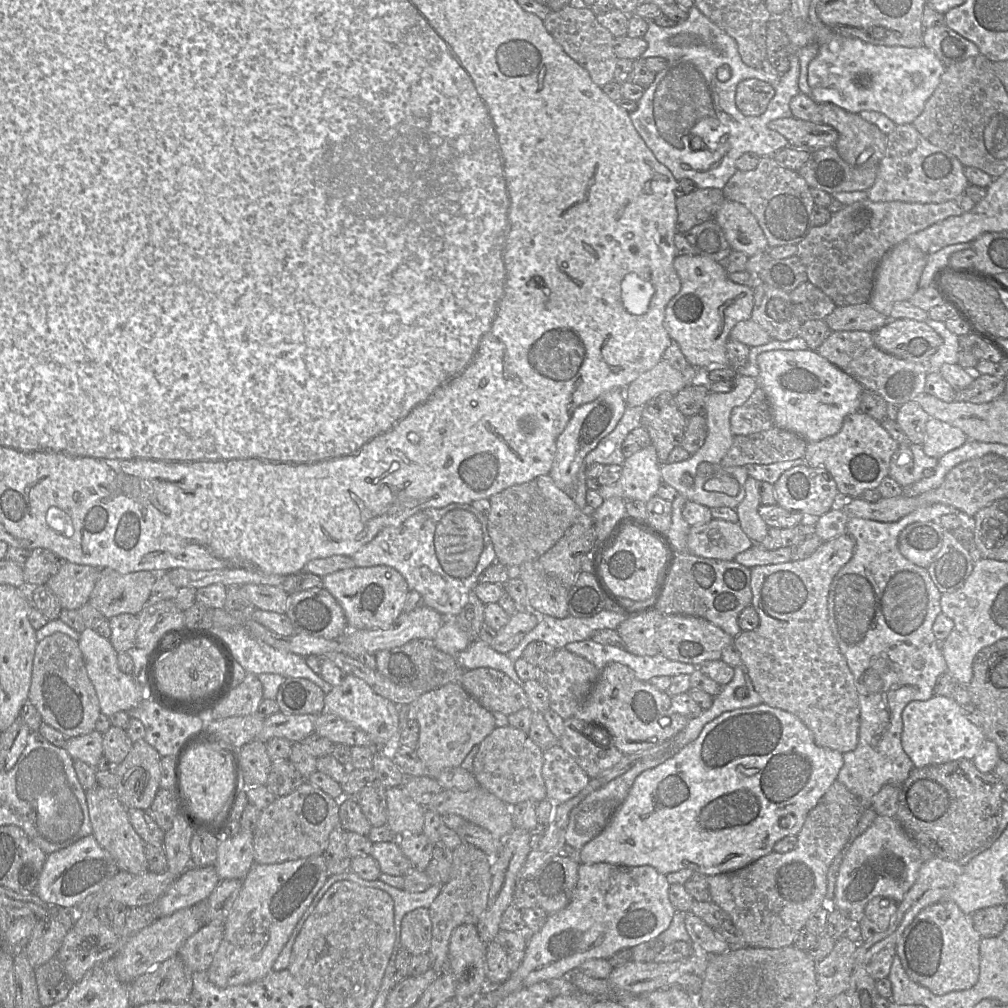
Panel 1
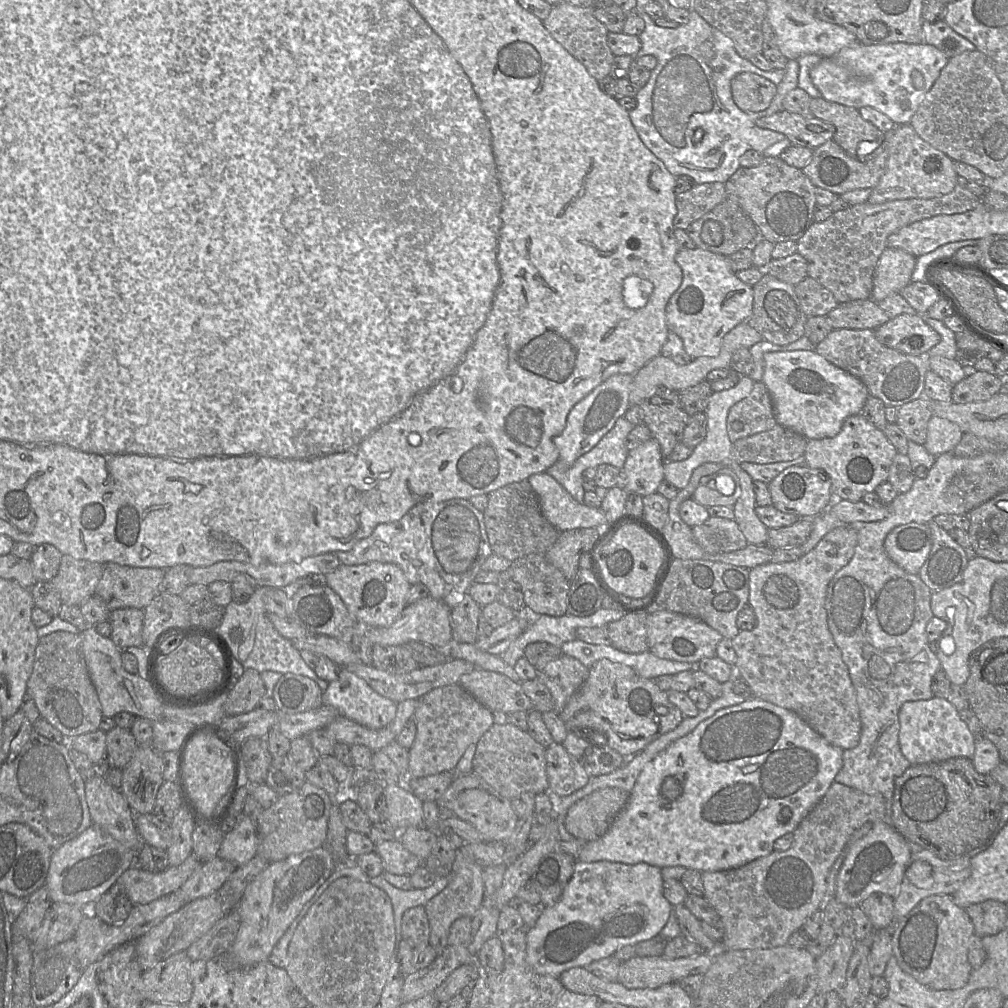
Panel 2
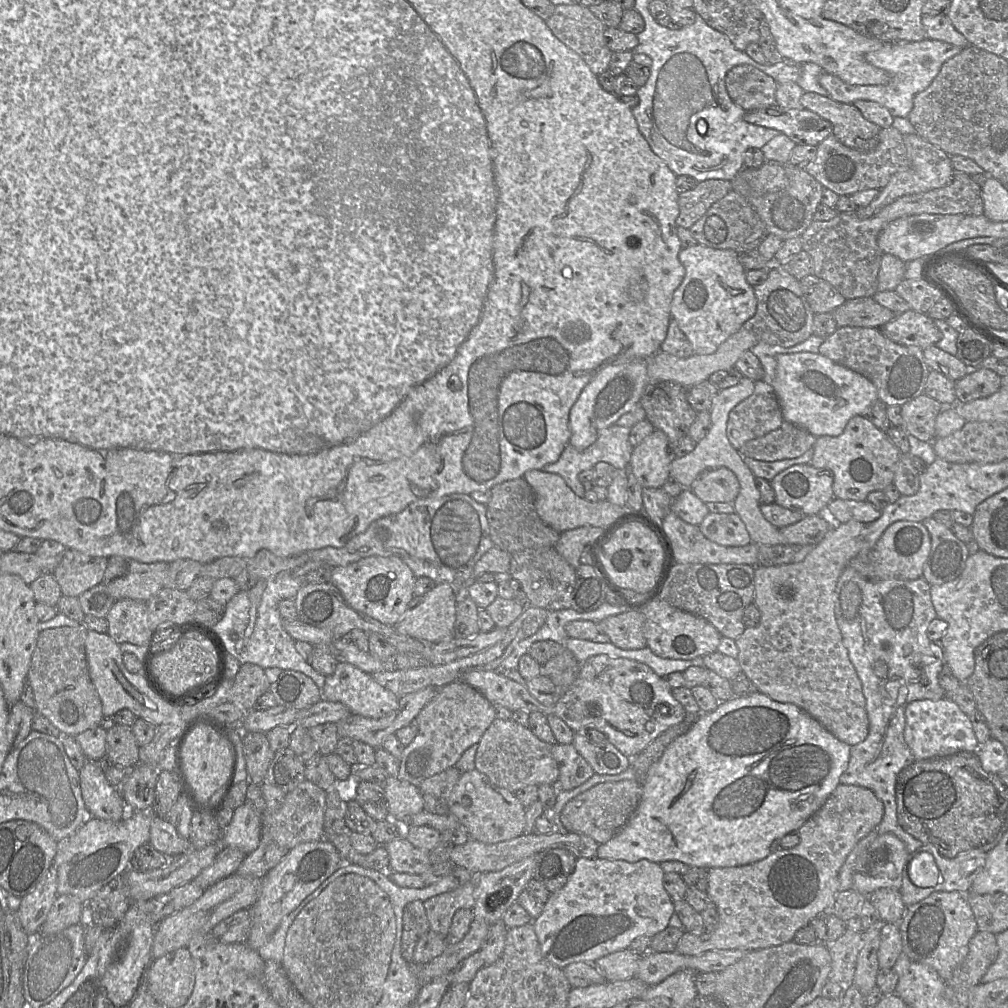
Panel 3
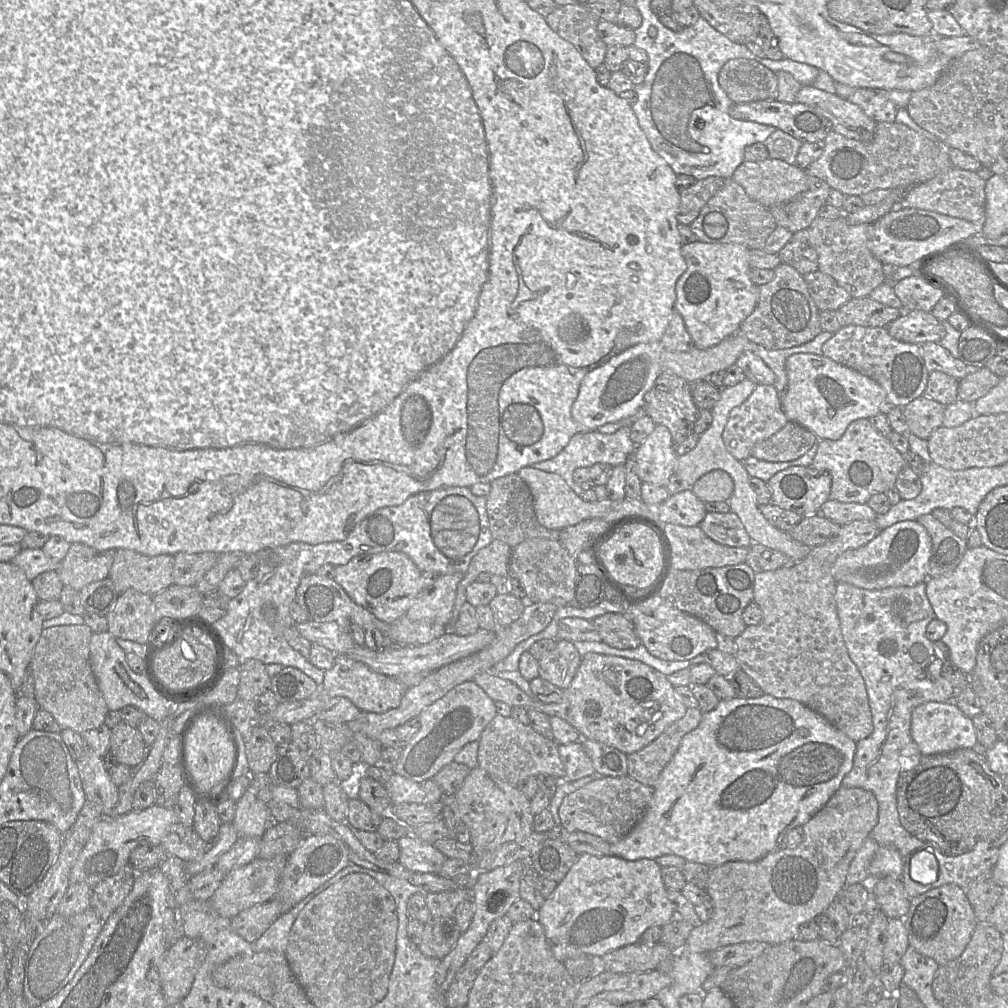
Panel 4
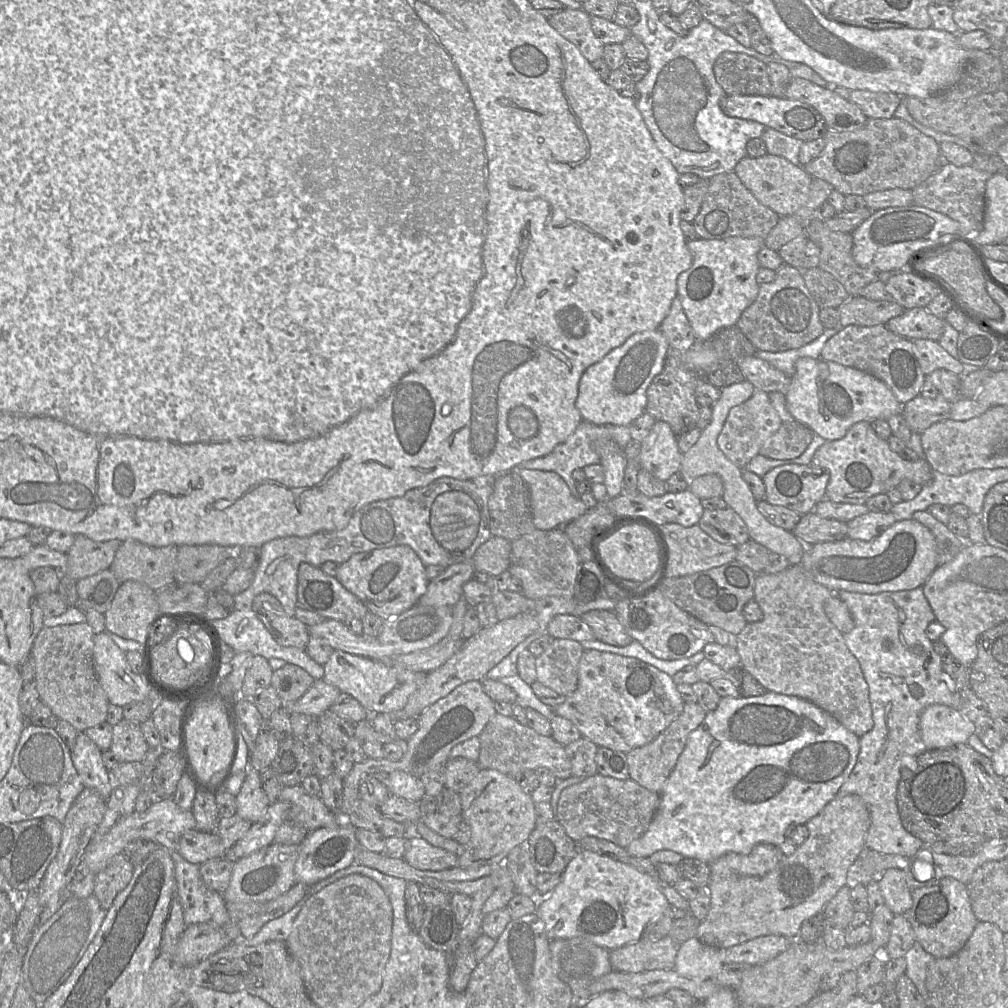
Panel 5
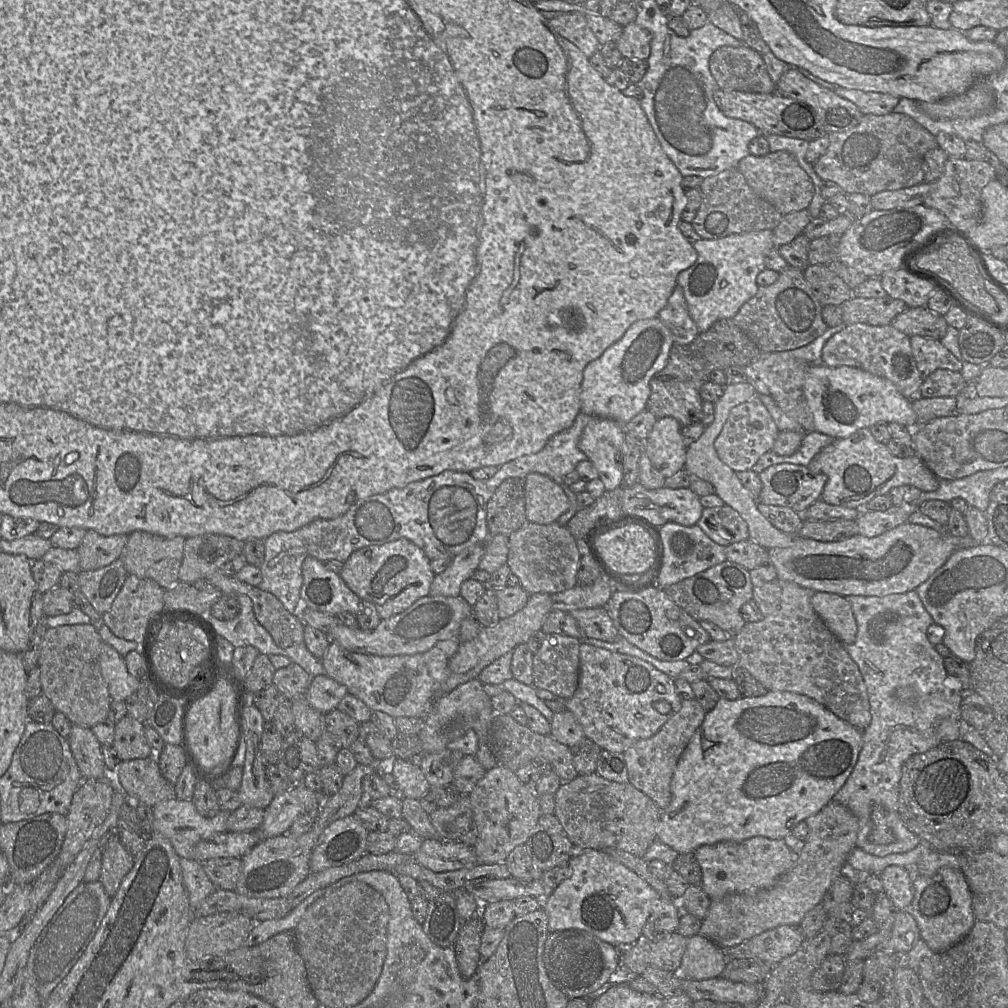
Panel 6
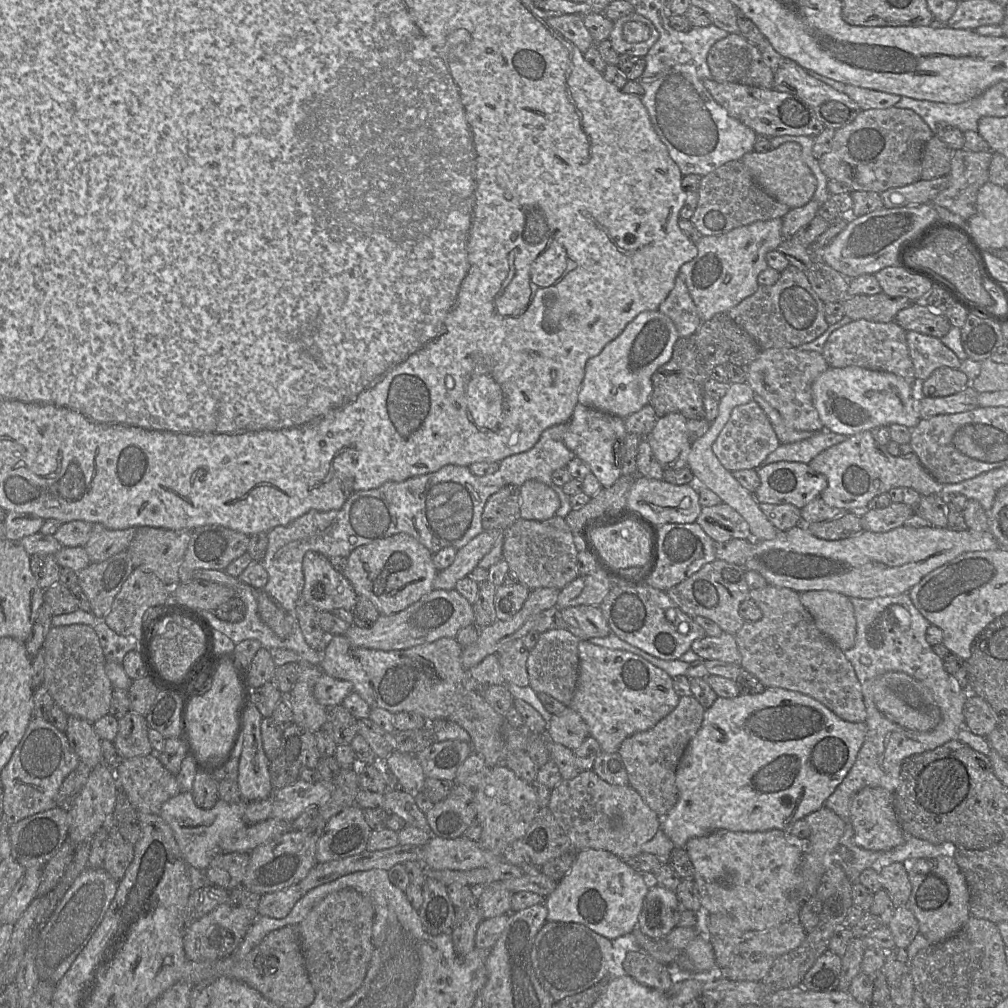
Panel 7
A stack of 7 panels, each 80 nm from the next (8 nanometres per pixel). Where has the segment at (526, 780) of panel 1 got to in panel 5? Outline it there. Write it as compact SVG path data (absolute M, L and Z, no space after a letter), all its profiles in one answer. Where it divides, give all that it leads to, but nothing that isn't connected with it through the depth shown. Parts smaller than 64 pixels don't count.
M495 714L479 735L480 768L494 769L513 778L526 770L536 770L540 767L549 769L558 779L572 776L571 763L566 755L565 746L555 741L551 736L539 735L527 725L521 725L512 716Z

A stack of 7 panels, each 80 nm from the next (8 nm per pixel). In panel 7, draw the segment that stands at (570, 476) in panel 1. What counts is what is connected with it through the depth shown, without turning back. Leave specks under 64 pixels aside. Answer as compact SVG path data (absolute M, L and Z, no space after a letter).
M659 310L641 312L597 356L587 361L578 402L623 419L639 411L649 404L652 375L671 359L679 337L672 320Z

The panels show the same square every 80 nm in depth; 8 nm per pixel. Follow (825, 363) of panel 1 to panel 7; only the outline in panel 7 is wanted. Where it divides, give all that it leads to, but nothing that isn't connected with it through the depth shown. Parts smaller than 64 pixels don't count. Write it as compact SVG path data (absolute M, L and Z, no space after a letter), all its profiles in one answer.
M859 366L829 367L812 384L814 406L824 429L854 435L877 426L901 424L913 428L921 419L917 410L917 384L886 371L875 371Z

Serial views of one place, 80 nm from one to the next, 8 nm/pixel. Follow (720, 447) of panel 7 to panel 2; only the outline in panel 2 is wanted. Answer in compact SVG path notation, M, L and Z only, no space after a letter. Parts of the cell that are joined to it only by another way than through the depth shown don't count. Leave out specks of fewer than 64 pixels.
M755 382L751 393L734 404L727 417L727 433L731 443L777 425L771 395L766 385Z

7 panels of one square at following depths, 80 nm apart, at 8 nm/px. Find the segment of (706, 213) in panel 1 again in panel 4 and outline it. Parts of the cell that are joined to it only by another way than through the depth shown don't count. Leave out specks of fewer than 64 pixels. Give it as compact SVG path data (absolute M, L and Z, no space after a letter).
M710 176L697 180L693 185L680 192L680 206L677 213L678 222L689 226L699 216L707 201L724 183L724 178Z

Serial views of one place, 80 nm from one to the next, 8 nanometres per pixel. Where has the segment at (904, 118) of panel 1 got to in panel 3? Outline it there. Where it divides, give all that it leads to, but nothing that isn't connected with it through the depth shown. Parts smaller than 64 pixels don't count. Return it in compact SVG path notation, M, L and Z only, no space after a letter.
M925 38L918 42L886 43L880 50L869 52L865 59L871 65L891 75L892 80L886 85L850 85L839 77L824 72L819 77L820 85L828 92L831 99L853 104L857 100L877 102L887 108L893 117L907 118L913 108L914 97L924 91L949 59L959 54L963 48L943 41Z

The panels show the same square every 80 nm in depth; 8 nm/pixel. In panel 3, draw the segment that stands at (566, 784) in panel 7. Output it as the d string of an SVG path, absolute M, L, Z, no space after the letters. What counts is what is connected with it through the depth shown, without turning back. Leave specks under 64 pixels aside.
M636 779L599 783L568 801L561 821L569 832L584 834L599 845L608 842L628 821L642 795L642 782Z

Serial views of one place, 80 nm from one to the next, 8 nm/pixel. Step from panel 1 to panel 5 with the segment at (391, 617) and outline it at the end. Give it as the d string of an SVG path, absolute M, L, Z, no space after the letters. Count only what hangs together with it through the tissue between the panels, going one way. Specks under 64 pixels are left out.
M407 545L353 554L349 560L339 565L335 577L344 588L358 597L369 611L383 620L398 616L418 603L429 583L426 566Z

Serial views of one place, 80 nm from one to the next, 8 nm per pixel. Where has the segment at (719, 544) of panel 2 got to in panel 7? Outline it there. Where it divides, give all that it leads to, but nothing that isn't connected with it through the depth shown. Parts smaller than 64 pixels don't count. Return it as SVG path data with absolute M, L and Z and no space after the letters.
M723 502L710 507L702 507L695 522L715 542L752 539L747 521L730 505Z

